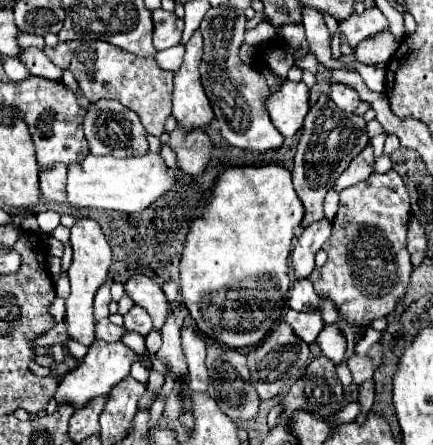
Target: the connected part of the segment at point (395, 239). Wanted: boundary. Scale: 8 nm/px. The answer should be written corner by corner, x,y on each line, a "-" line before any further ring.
389,170
385,174
373,172
367,180
341,192
339,210
333,218
331,238
323,244
329,260
325,262
325,266
315,268
309,278
317,294
327,294
345,318
337,320
347,336
345,360
337,366
337,376
343,386
351,384
347,358
353,354
353,346
359,342
361,336
361,332
353,330
347,322
367,326
373,318
387,316
403,298
409,286
411,262
405,246
409,214
409,194
401,176
395,170

